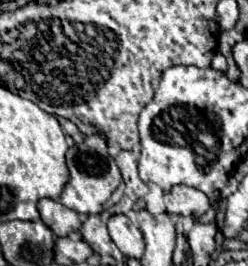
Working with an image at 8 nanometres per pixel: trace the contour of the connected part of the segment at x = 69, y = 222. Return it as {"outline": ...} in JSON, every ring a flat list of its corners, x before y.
{"outline":[[44,198,38,202,38,212,42,216,42,222,58,236,70,236,74,232,80,230,82,222,78,218,78,212,66,208,64,204,60,204,58,200,50,200]]}

